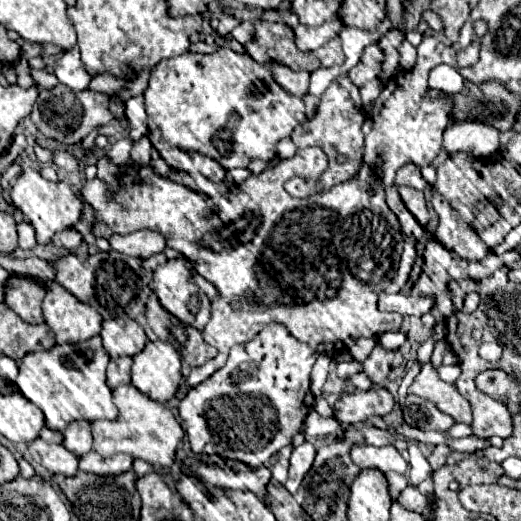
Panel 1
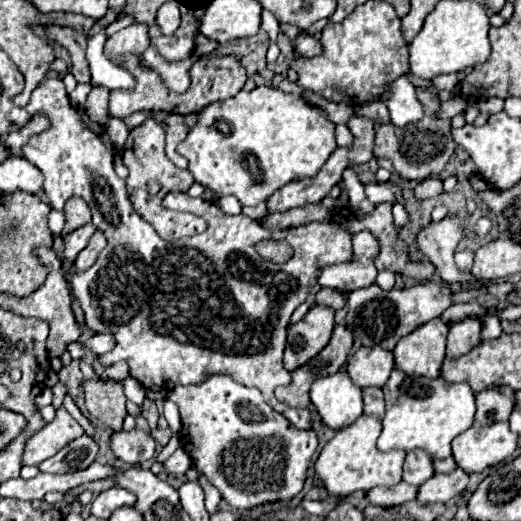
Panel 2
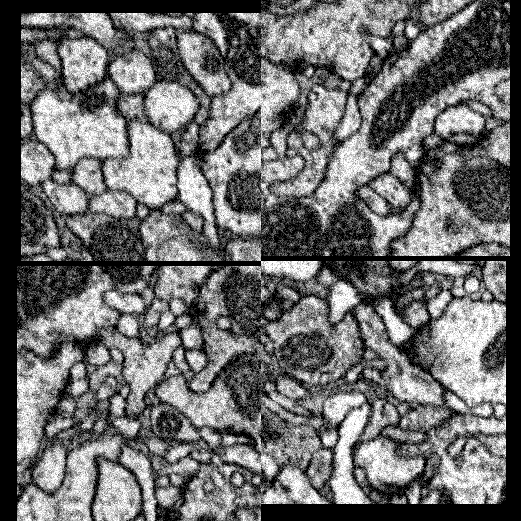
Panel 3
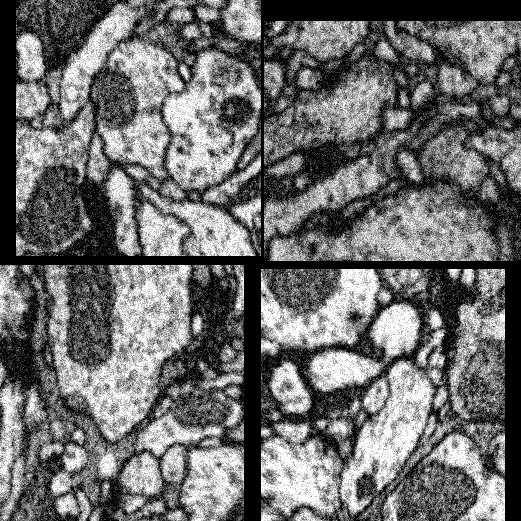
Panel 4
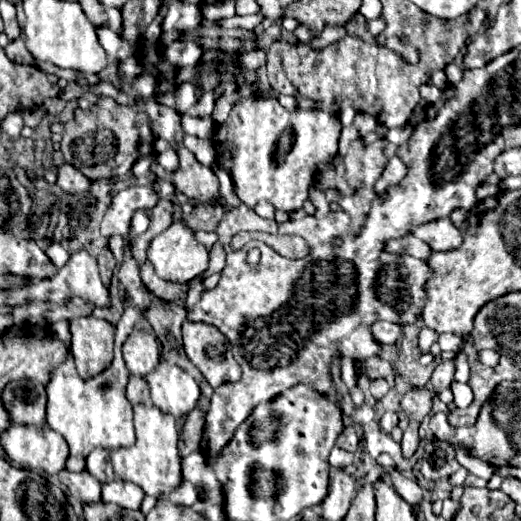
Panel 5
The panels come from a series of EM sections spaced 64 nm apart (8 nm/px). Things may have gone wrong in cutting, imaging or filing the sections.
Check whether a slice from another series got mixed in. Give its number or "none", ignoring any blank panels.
4

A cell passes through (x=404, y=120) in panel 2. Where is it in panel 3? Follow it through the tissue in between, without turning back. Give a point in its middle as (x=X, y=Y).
(x=342, y=299)

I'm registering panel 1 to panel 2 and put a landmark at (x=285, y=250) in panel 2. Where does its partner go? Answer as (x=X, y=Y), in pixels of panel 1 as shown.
(x=202, y=213)

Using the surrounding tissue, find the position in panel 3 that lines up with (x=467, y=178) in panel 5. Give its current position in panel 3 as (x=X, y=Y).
(x=408, y=132)

